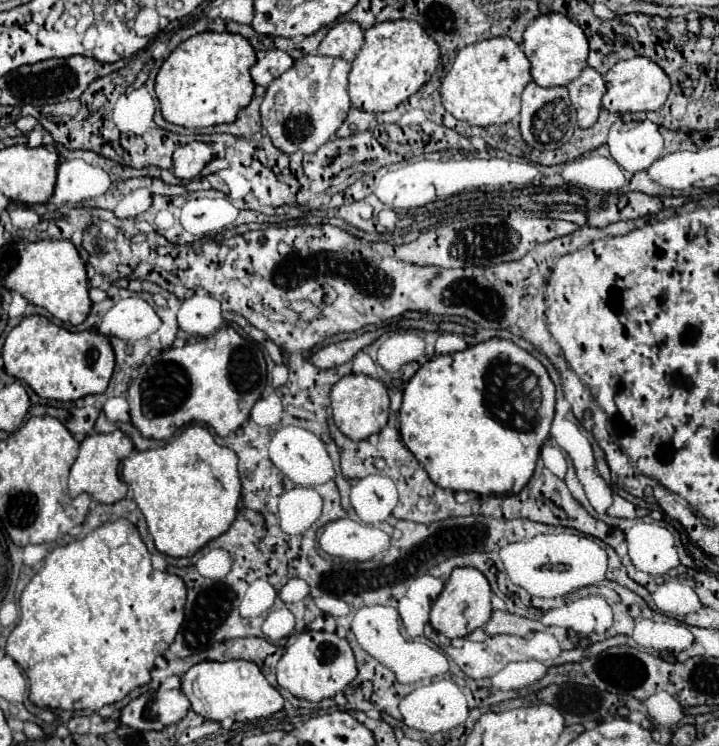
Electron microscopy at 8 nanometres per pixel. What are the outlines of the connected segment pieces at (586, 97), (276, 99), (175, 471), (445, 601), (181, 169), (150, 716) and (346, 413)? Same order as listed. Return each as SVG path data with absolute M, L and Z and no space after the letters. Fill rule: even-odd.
M586 66L582 74L568 84L568 90L570 90L570 102L576 108L578 124L582 128L592 126L598 120L602 108L600 100L606 92L606 84L602 76L594 68Z
M310 52L294 62L294 66L278 76L266 90L260 106L262 128L282 152L316 152L346 120L352 106L348 98L350 64L344 58L320 56Z
M190 424L164 446L132 452L122 460L122 478L132 488L156 549L170 557L190 557L208 540L224 534L236 518L240 502L238 456L214 442L200 424Z
M454 568L450 578L444 584L444 590L440 596L432 602L430 610L430 624L434 630L444 634L446 638L458 638L468 636L472 630L484 626L492 614L490 606L490 584L486 576L476 568Z
M190 142L176 148L172 158L174 158L174 174L182 180L192 180L214 158L214 152L212 152L212 144Z
M158 688L158 690L150 690L146 694L130 700L122 708L120 722L126 726L132 726L136 730L164 730L170 724L178 724L188 712L190 712L190 704L188 704L188 698L182 694L182 690Z
M346 374L342 376L330 392L331 408L334 410L332 418L336 426L352 440L364 440L370 434L378 432L390 416L390 398L388 388L372 376L366 374Z

